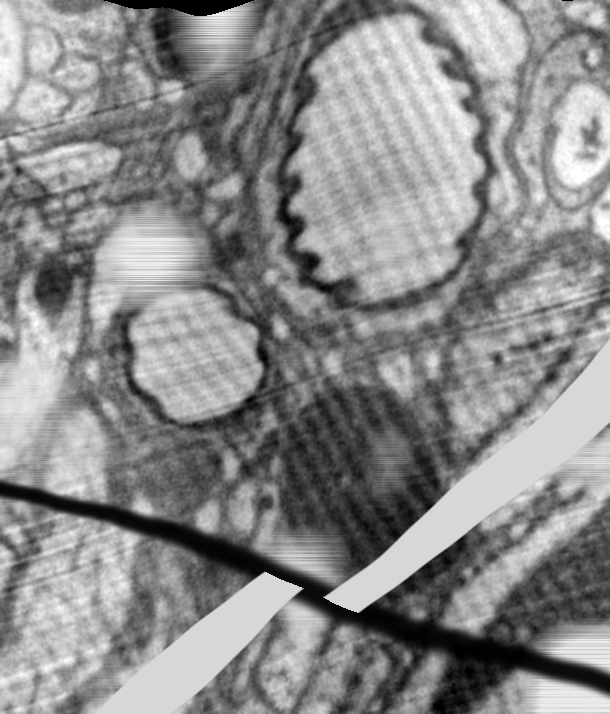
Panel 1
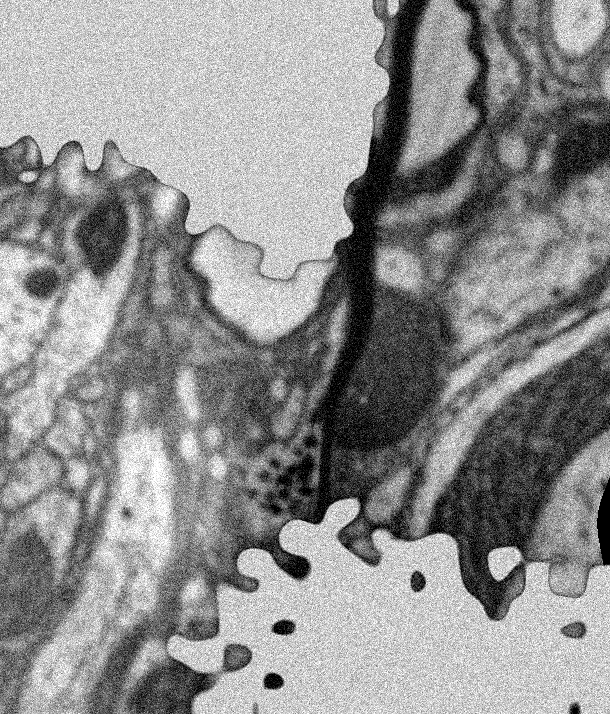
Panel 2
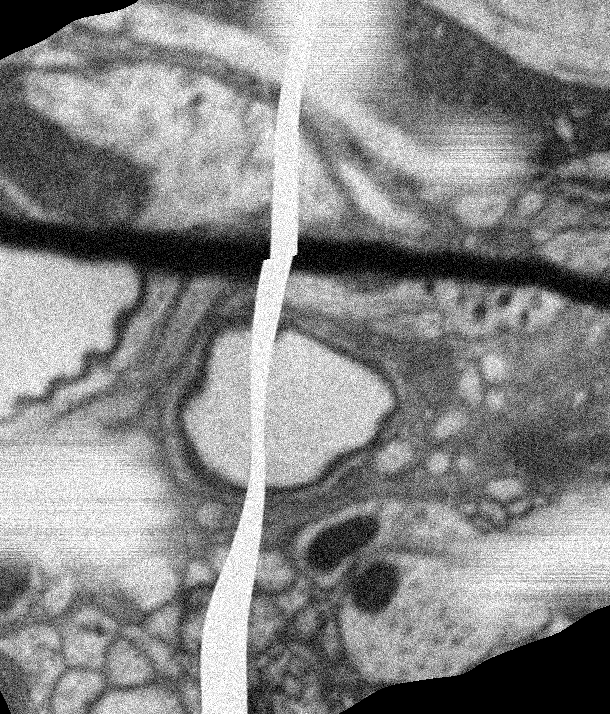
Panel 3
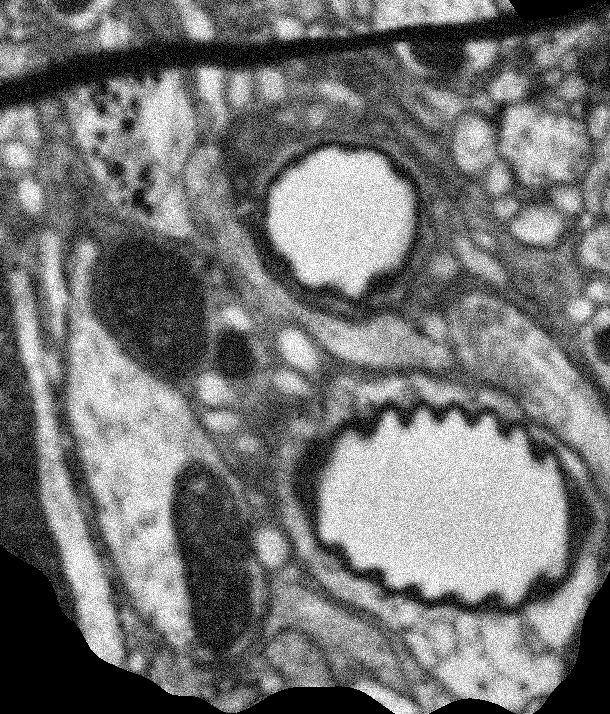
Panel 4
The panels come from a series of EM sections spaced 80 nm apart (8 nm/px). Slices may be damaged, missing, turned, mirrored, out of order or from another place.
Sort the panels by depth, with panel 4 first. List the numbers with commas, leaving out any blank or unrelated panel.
4, 3, 2, 1

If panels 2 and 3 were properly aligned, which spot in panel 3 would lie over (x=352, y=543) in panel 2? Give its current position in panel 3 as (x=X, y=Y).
(x=524, y=210)

